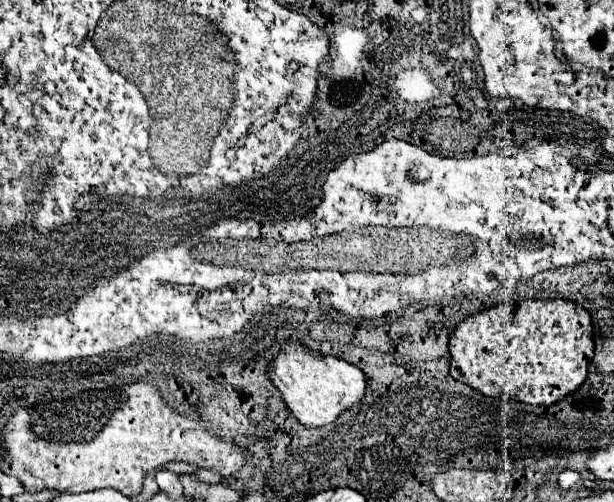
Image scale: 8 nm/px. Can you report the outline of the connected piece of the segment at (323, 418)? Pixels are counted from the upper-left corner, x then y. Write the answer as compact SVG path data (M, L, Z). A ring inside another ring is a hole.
M288 339L280 347L278 357L272 359L268 377L282 393L282 399L288 405L290 413L308 427L322 427L332 423L334 417L358 403L366 391L364 373L356 365L332 355L316 357L308 347L292 339Z

